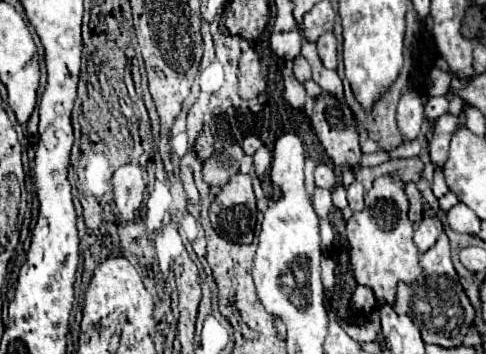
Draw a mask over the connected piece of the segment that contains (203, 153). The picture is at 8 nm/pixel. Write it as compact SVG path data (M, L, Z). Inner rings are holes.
M204 125L204 129L200 131L200 135L198 135L196 143L194 143L194 151L196 151L198 159L202 159L202 161L208 159L216 151L216 139L214 139L208 125Z

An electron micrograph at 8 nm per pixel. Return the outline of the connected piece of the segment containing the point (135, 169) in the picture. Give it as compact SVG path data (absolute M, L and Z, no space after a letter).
M122 165L120 169L116 169L114 177L112 177L112 185L114 185L114 199L116 205L122 213L122 217L128 221L132 221L136 217L136 211L142 205L144 199L144 179L142 179L142 171L138 165Z

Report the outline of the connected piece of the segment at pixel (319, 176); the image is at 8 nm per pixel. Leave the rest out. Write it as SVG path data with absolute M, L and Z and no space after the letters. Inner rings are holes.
M318 163L318 165L316 165L314 181L316 181L316 187L322 187L322 189L332 189L332 187L336 185L334 171L332 171L328 165L324 165L324 163Z

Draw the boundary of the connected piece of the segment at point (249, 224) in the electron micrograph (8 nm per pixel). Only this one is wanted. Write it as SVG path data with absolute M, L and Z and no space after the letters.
M236 173L210 205L214 231L228 243L252 243L256 227L256 199L250 175Z

